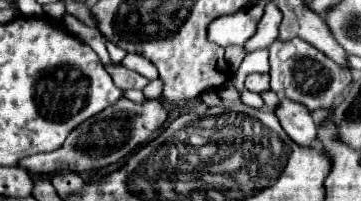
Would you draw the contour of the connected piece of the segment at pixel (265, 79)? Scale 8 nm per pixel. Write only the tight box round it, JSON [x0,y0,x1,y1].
[245,73,269,93]

